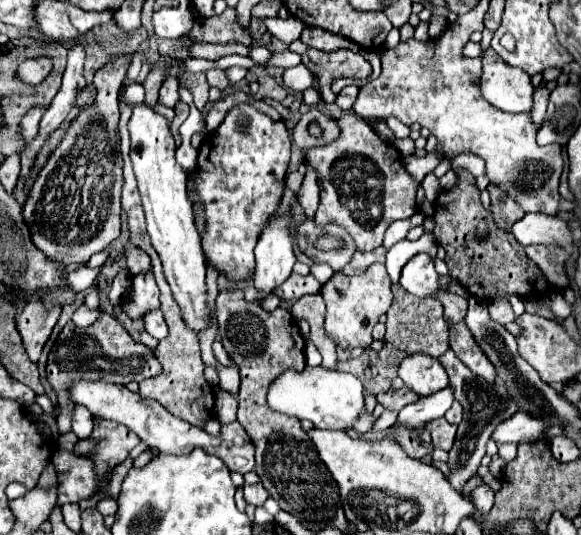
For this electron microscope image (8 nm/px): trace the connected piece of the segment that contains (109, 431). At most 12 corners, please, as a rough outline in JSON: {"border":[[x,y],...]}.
{"border":[[94,418],[94,432],[80,440],[98,474],[124,462],[140,438],[126,426]]}

